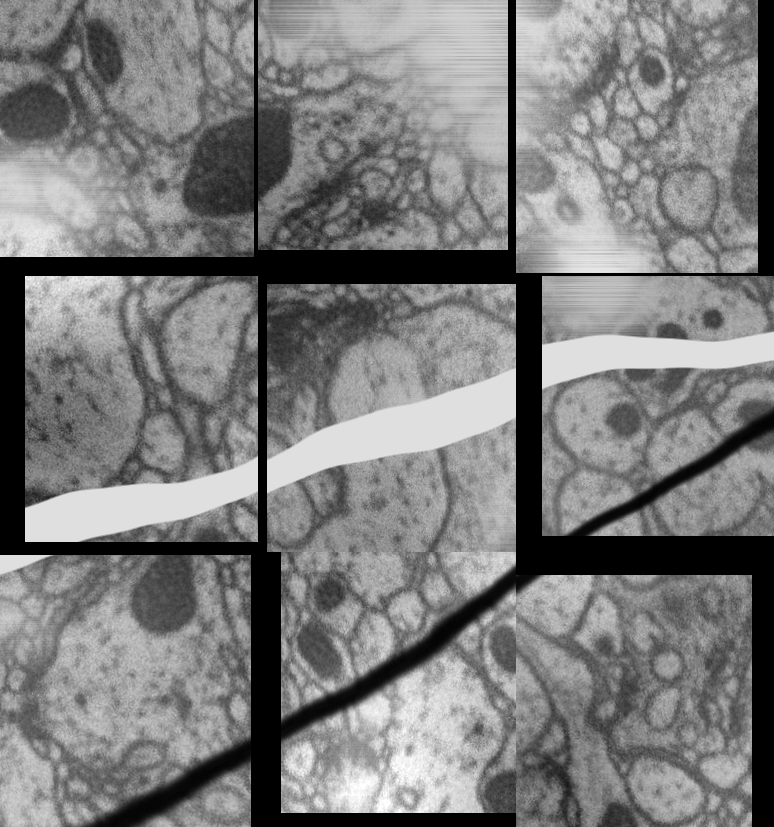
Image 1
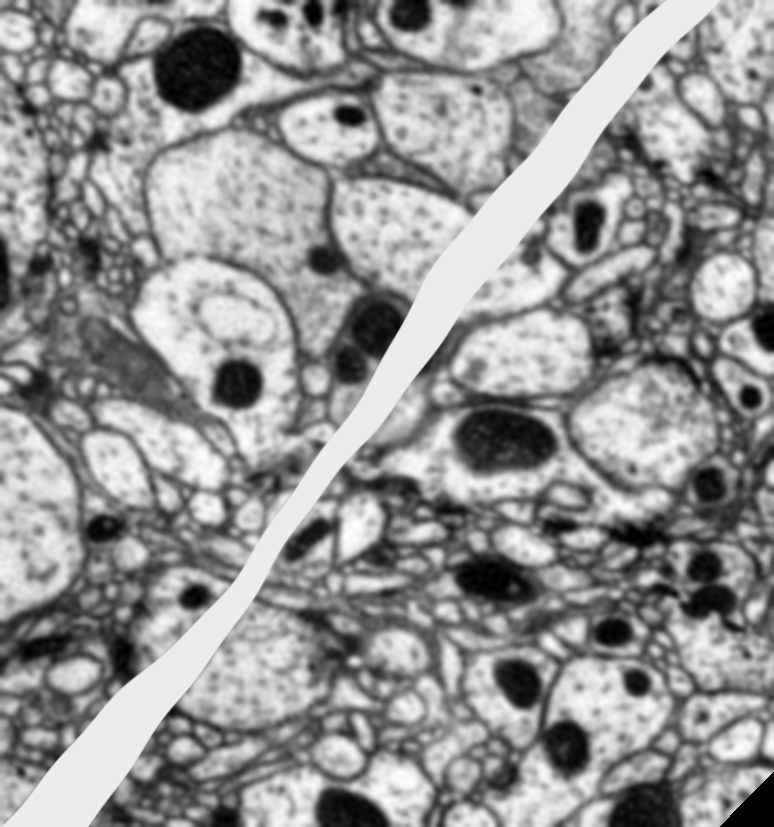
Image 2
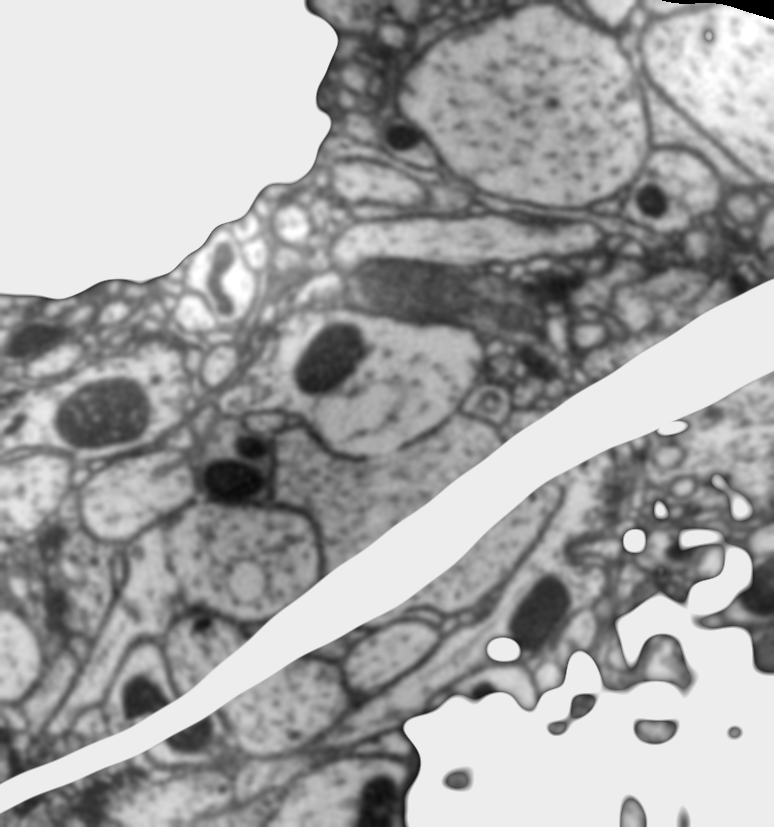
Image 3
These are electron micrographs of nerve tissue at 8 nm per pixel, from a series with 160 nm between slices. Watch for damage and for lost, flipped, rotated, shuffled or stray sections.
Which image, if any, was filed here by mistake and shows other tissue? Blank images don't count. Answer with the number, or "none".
none

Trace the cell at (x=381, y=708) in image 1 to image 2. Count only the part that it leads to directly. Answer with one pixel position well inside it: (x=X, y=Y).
(x=521, y=545)

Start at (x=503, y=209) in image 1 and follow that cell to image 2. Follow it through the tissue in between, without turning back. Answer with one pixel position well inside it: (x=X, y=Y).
(x=148, y=34)

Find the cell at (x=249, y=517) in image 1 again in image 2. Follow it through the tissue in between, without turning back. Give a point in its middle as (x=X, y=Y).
(x=168, y=499)

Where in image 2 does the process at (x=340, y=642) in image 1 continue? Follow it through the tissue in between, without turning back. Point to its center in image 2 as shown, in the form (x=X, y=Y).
(x=401, y=529)

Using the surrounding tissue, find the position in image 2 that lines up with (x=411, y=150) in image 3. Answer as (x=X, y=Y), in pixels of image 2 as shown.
(x=86, y=512)

